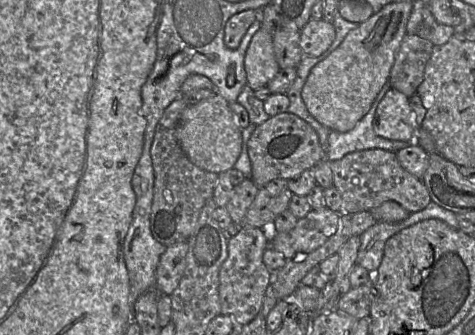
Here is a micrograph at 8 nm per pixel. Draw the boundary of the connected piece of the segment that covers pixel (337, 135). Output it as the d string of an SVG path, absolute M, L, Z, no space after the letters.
M388 80L374 100L368 113L348 132L330 131L326 158L329 161L340 160L345 155L367 149L384 149L397 152L411 142L389 140L378 136L373 129L373 120L379 103L391 88Z

